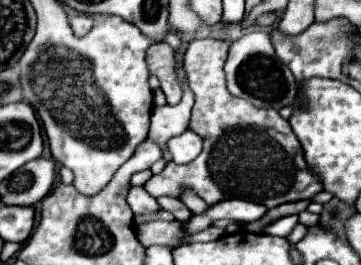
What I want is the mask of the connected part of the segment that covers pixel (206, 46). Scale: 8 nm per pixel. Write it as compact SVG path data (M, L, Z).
M193 39L189 43L189 49L185 53L185 73L189 79L189 87L195 93L195 105L193 105L193 115L191 115L191 131L203 137L203 151L199 157L185 165L185 167L175 167L169 163L159 175L153 175L143 187L149 195L161 197L161 195L171 195L179 197L179 191L183 187L191 187L207 205L225 201L225 199L247 199L261 203L265 207L277 207L289 201L299 201L299 199L313 199L317 193L323 191L323 181L321 177L307 165L301 143L295 137L289 121L285 121L279 111L275 109L257 109L255 105L249 105L249 101L241 97L233 97L229 89L225 89L225 57L229 55L229 45L231 41L225 39Z

